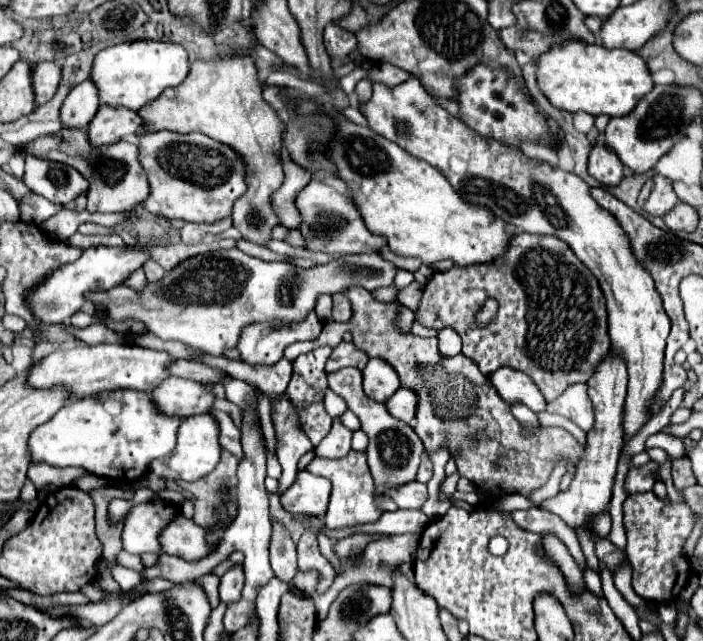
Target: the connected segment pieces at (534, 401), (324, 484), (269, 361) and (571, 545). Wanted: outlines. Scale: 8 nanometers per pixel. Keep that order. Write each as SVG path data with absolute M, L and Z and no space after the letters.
M500 368L492 374L492 382L494 382L498 394L502 394L502 398L508 404L522 402L534 412L542 412L546 408L546 400L542 396L542 392L534 386L534 382L526 374L518 372L518 370Z
M302 470L294 486L286 490L284 508L302 516L322 516L330 498L330 480Z
M310 312L304 322L280 330L262 324L248 326L242 332L242 338L236 348L240 352L242 362L250 366L272 366L282 358L284 348L288 344L294 344L298 340L316 340L320 330L322 322L316 318L314 312Z
M528 508L528 510L514 510L511 513L512 519L515 524L518 524L520 528L528 530L528 532L536 532L536 534L554 534L556 538L560 538L568 552L574 556L576 563L580 566L580 569L584 572L586 569L585 557L580 550L580 544L578 544L578 538L574 534L574 530L566 524L562 524L560 518L556 518L554 514L546 512L546 510L540 510L540 508Z

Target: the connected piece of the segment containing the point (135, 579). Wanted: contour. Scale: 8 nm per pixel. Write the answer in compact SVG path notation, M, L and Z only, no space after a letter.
M110 566L110 574L112 574L112 578L120 584L120 588L122 590L132 590L140 580L142 580L142 576L138 574L138 572L134 572L134 570L128 570L128 568L124 568L124 566Z

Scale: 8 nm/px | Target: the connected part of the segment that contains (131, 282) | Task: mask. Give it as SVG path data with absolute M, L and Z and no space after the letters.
M138 268L138 270L134 270L134 272L130 274L130 278L126 278L122 284L124 284L124 286L130 286L134 292L142 292L142 290L148 286L148 280L146 280L144 270Z

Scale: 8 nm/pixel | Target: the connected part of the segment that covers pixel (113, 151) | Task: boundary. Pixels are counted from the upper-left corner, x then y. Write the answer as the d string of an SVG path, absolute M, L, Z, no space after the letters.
M60 130L48 138L40 138L24 144L24 152L34 156L42 156L46 160L58 160L62 164L70 164L90 182L90 196L86 208L90 212L124 212L142 204L150 196L150 182L146 170L138 162L140 148L134 142L116 142L114 146L106 146L106 150L94 150L82 130Z

